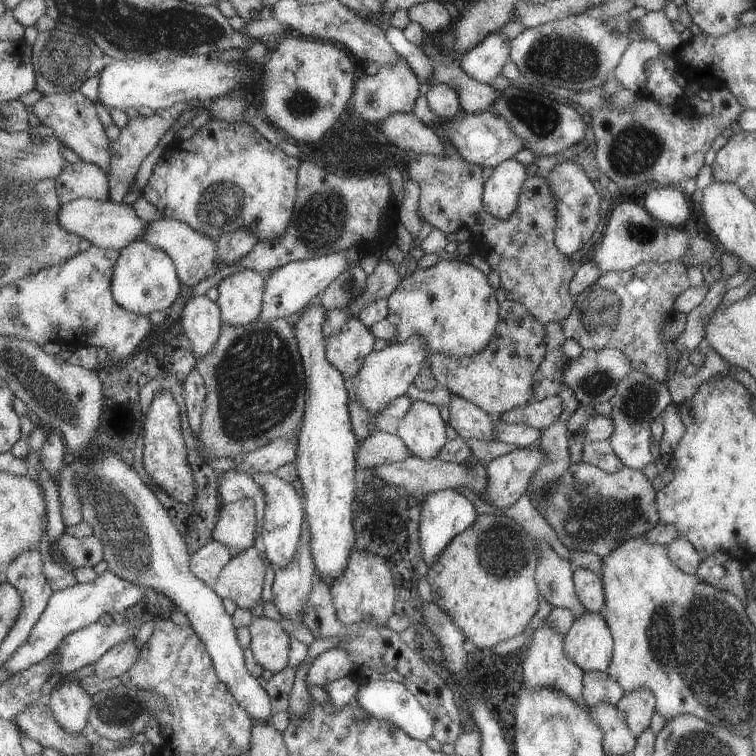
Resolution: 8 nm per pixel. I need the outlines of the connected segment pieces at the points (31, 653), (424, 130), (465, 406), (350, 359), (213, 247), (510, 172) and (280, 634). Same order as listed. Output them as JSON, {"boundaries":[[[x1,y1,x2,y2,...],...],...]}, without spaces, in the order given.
{"boundaries":[[[109,568,97,576,93,582,76,583,74,586,61,591,54,591,44,614,37,620,36,626,30,632,29,639,16,648,14,656,2,668,9,676,21,670,32,667,33,664,45,659,54,650,57,650,63,639,72,632,80,630,89,624,96,623,102,614,120,614,127,608,135,606,142,600,144,590,141,586,130,584,122,577,116,576]],[[394,113,380,122,382,134,402,150,414,150,416,154,442,156,446,146,414,113]],[[451,393,449,406,450,424,465,441,470,438,495,440,494,417,485,410]],[[349,317,341,330,327,340,326,358,348,380,362,370,362,364,374,351,377,339,360,318]],[[163,217,156,222,152,221,150,226,146,226,146,230,142,232,138,241,146,242,154,248,162,248,164,252,169,253,177,266,177,274,181,276,184,286,194,287,222,269,214,264,218,260,218,242,214,238,202,234,202,232,196,232,185,222,168,217]],[[506,159,483,184,482,206,494,218,508,218,516,211,525,180,529,178,526,165,518,160]],[[265,616,254,619,248,625,254,658,264,670,278,673,288,666,288,634,278,622]]]}

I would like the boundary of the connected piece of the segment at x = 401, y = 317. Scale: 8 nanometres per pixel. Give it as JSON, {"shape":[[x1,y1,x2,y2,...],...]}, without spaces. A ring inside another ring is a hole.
{"shape":[[462,259,455,261,440,261,425,269,417,269,410,276,406,276,396,287,396,290,387,298,389,300,389,315,387,319,396,326,396,336,389,340,391,343,404,342,406,338,418,334,426,340,426,359,436,352,444,352,456,358,472,356,484,351,498,326,498,300,494,290,490,288,488,278,472,263]]}

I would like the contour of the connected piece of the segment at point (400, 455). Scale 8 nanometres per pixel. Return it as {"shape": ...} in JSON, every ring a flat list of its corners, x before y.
{"shape":[[376,431,358,446,357,464,363,476,370,468,403,461,412,456,397,434]]}

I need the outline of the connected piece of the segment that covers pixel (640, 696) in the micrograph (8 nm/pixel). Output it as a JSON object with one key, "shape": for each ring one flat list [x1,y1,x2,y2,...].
{"shape":[[638,688,634,692,625,692,615,706,625,713,629,730,637,738,650,726,652,714,656,711,656,697,650,688]]}

